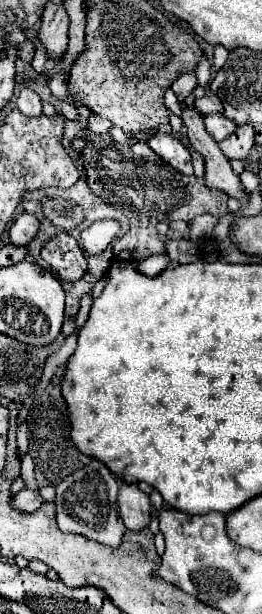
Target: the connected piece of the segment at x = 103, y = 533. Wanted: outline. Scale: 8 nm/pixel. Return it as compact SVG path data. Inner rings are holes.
M91 460L85 468L77 470L75 474L71 474L69 478L63 478L57 484L55 488L57 526L63 532L81 534L89 540L117 548L125 534L125 524L121 522L121 516L117 510L117 490L119 490L117 478L101 462Z

